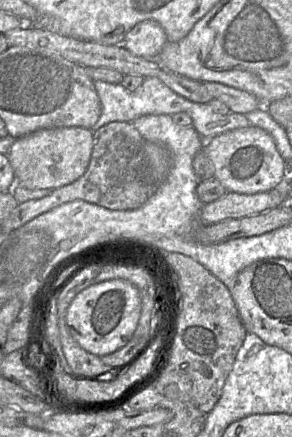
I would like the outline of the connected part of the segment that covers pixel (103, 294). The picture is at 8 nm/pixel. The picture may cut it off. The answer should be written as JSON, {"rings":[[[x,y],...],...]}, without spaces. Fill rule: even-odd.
{"rings":[[[112,279],[79,292],[66,313],[66,324],[74,340],[87,352],[99,357],[112,354],[132,338],[141,313],[138,290],[128,281]]]}

